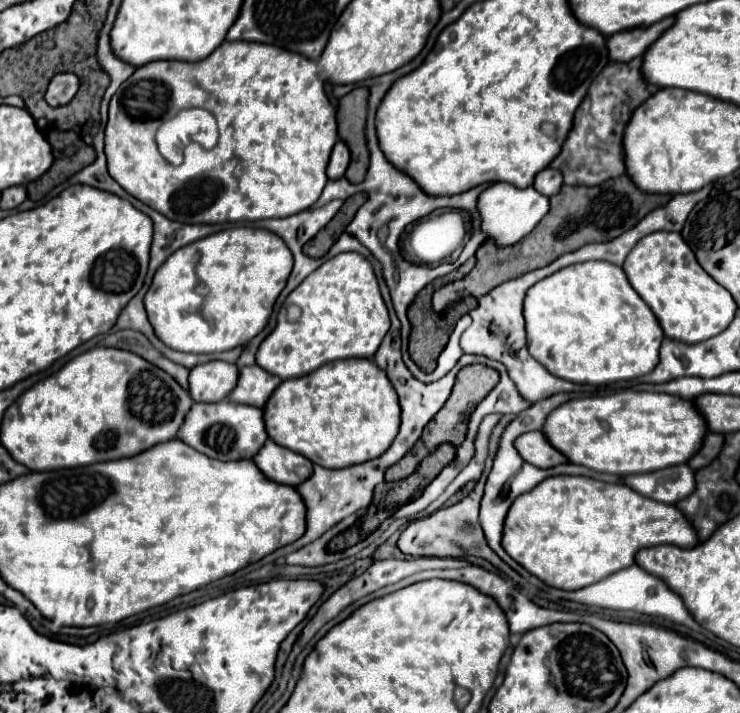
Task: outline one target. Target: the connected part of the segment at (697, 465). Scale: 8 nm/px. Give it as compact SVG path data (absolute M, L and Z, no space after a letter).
M707 433L705 439L703 439L701 449L687 461L687 465L693 471L709 465L717 457L717 453L721 451L721 445L723 445L723 435L719 435L719 433Z

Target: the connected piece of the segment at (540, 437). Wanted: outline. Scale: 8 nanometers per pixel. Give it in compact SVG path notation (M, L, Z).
M531 431L531 433L523 433L521 437L517 437L515 441L517 445L517 453L531 465L547 469L547 467L555 467L565 463L567 459L549 445L549 441L545 439L545 435L541 431Z

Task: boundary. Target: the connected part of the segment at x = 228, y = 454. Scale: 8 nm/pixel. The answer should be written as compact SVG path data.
M229 401L219 403L193 403L193 409L185 415L185 421L177 435L181 441L197 449L199 453L217 461L241 461L251 459L267 441L263 411L249 405L235 405Z

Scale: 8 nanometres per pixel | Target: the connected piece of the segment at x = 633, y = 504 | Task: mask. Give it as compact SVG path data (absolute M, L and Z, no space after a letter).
M557 475L541 481L529 493L523 493L513 501L505 517L505 533L501 547L523 565L531 575L543 583L575 591L605 579L607 575L625 569L635 563L635 553L643 547L655 547L663 543L675 543L677 547L697 545L693 527L673 505L663 505L653 499L647 499L621 483L603 483L585 476Z

